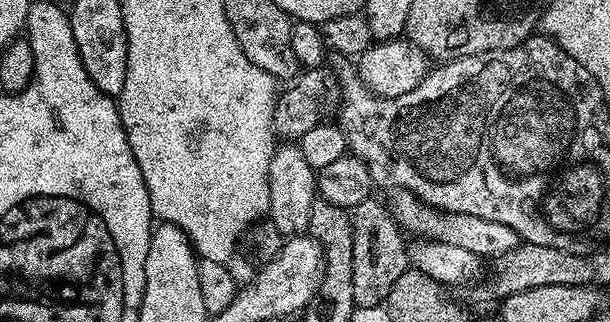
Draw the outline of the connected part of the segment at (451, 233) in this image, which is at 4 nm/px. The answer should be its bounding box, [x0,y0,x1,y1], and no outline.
[389,192,521,260]

